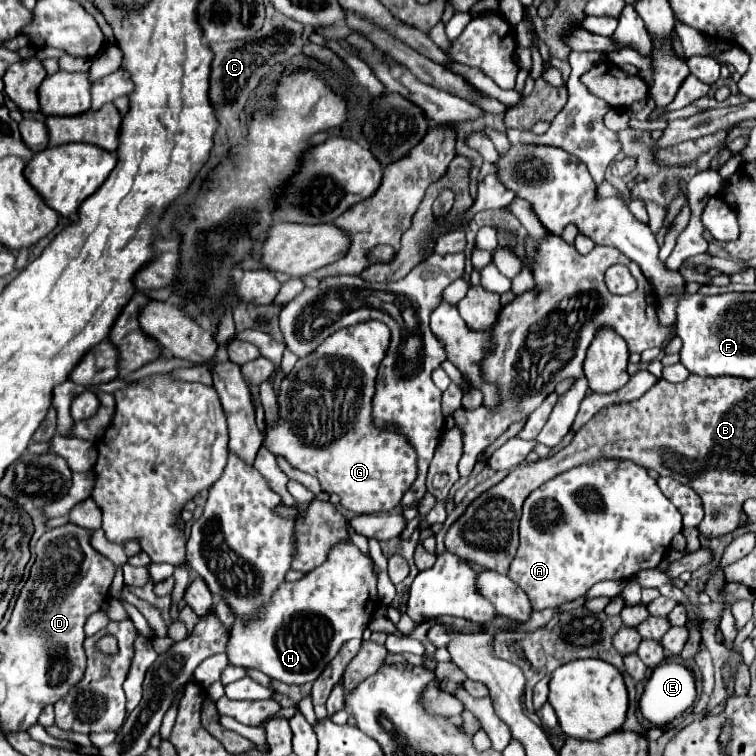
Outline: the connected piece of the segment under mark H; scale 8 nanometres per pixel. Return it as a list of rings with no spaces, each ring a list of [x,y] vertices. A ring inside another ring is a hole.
[[[352,541],[336,543],[328,551],[328,559],[320,567],[312,569],[294,583],[284,581],[272,593],[272,599],[264,603],[264,607],[260,607],[256,615],[252,615],[252,619],[240,619],[240,615],[236,615],[228,639],[228,651],[226,651],[228,661],[232,665],[258,669],[266,673],[270,679],[278,679],[284,683],[294,683],[294,685],[312,683],[322,673],[322,669],[336,657],[342,643],[362,637],[376,607],[378,607],[376,571],[370,555],[362,553]]]

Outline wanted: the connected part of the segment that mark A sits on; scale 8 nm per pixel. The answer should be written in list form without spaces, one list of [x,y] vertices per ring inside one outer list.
[[[596,459],[556,475],[528,495],[520,519],[520,545],[508,577],[522,587],[534,611],[558,607],[586,595],[598,581],[630,579],[640,569],[656,569],[670,549],[672,537],[680,531],[680,511],[664,497],[644,467],[630,459]]]

